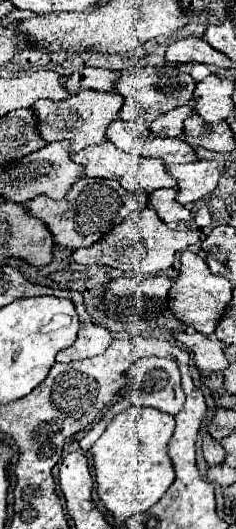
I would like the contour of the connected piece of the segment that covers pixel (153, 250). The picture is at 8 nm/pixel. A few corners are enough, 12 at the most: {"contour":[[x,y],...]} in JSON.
{"contour":[[152,207],[72,259],[122,271],[158,273],[200,239],[172,231]]}

